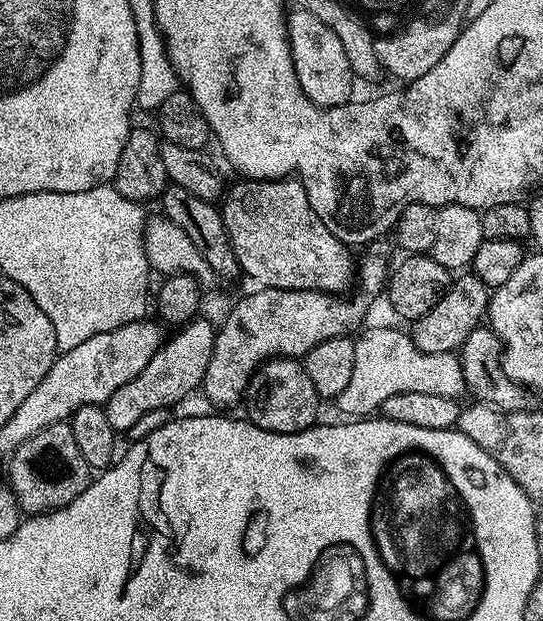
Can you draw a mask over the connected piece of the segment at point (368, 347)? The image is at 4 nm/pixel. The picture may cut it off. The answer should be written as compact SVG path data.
M374 326L362 335L357 335L354 347L356 365L352 367L352 380L348 380L348 388L344 388L344 392L340 392L336 399L336 406L342 416L349 416L354 420L365 419L381 411L388 396L404 392L432 392L432 396L458 398L466 390L461 357L454 352L420 352L407 331L405 334L404 331L393 330L390 326Z

